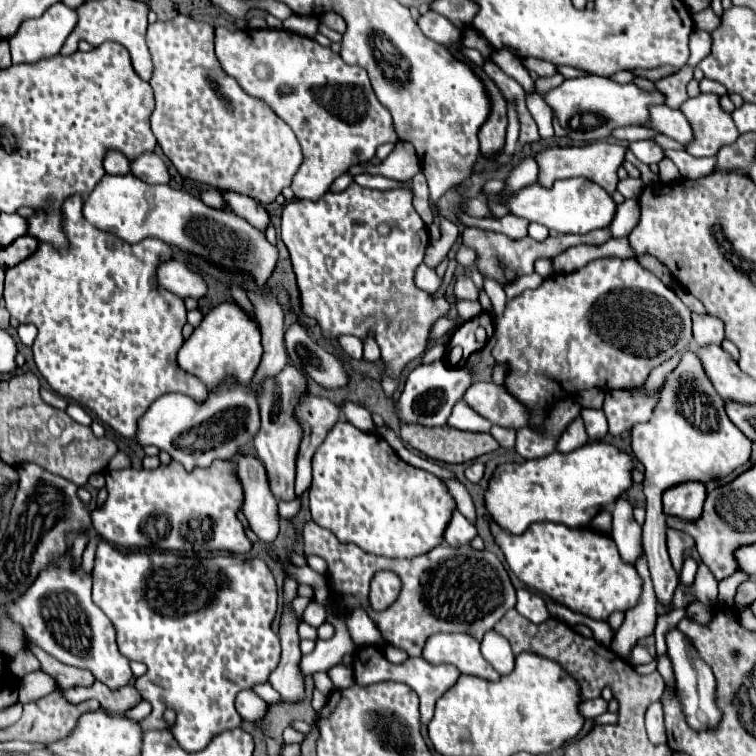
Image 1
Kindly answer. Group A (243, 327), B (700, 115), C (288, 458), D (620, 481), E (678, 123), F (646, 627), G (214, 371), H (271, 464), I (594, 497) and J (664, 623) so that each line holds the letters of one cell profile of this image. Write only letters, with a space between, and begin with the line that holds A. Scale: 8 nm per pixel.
A G
B
C H
D I
E
F
J

